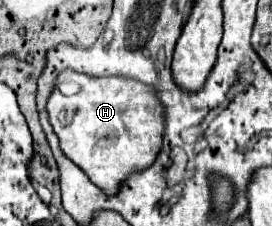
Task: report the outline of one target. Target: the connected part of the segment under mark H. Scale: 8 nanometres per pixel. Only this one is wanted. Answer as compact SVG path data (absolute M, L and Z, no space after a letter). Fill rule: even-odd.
M66 69L58 75L56 83L68 79L78 81L82 91L66 97L54 89L46 103L48 121L60 139L62 153L66 153L66 157L76 163L96 187L112 197L120 191L122 183L130 175L148 169L158 157L166 125L162 101L158 99L154 87L142 85L140 81L128 77L88 77L84 73ZM64 107L68 107L72 117L68 127L62 127L58 121L58 115Z

